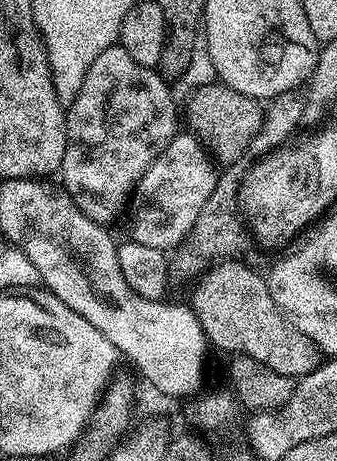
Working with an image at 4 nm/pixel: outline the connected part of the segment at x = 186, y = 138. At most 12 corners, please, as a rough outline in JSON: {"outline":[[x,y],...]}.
{"outline":[[174,135],[131,196],[132,242],[166,253],[191,233],[218,174]]}

